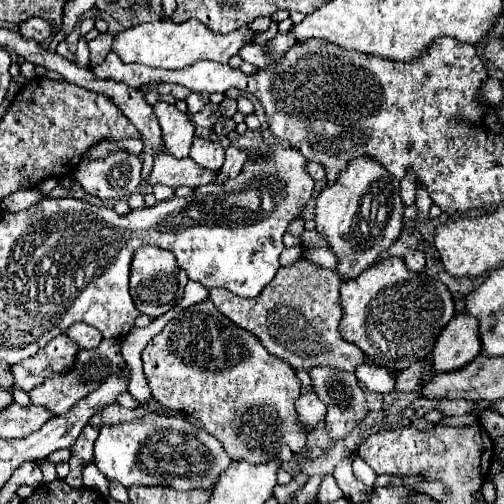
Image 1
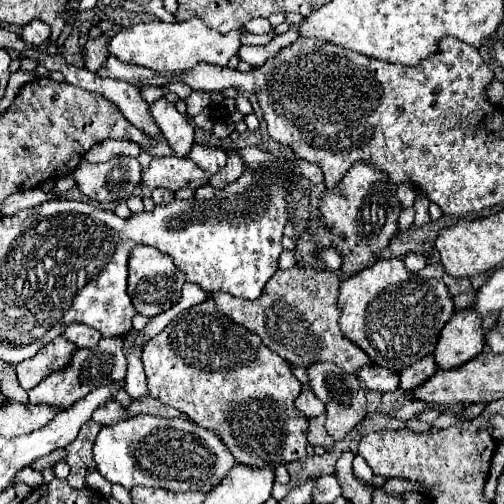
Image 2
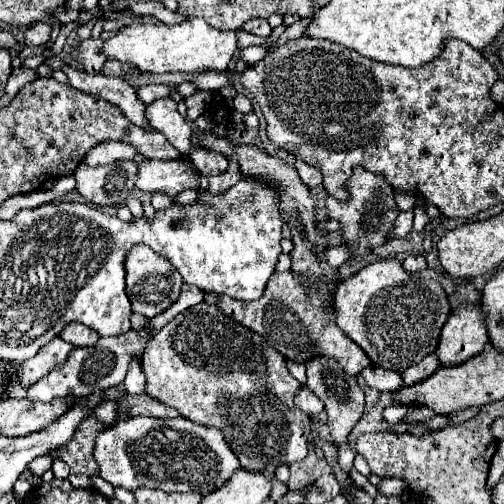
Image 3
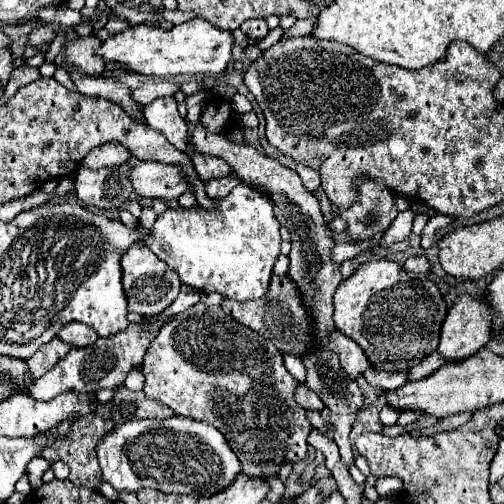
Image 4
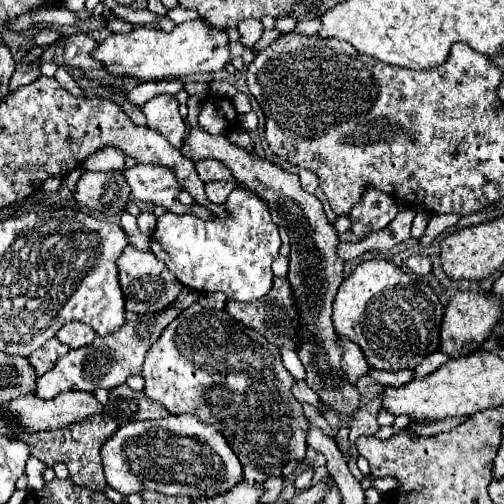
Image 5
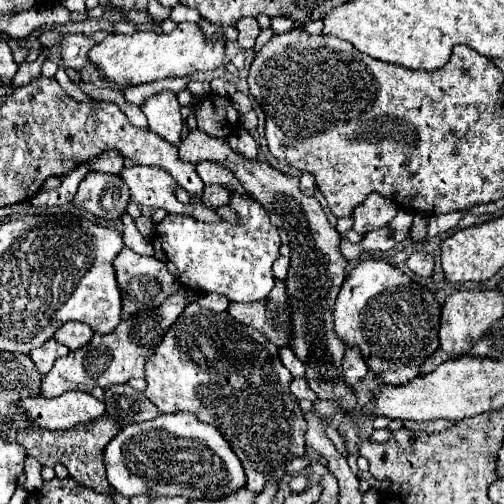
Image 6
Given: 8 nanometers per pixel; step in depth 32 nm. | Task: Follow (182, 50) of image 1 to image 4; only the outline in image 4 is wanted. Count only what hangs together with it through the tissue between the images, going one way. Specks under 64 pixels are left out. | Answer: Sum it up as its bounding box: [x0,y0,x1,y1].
[96,18,234,76]

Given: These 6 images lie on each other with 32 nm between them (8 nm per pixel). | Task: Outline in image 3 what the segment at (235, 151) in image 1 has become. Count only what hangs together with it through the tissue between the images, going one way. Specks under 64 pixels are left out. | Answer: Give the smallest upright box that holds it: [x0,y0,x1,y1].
[208,160,242,194]

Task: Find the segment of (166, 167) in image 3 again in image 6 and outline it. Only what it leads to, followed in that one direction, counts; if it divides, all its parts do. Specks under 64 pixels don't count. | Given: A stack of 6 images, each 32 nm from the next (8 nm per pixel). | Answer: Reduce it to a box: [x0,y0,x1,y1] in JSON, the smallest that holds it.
[120,166,222,223]

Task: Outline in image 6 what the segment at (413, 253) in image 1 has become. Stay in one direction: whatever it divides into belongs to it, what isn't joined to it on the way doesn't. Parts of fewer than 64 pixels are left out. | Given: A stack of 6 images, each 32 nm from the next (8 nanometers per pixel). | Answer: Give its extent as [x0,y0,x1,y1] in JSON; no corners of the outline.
[406,252,434,278]

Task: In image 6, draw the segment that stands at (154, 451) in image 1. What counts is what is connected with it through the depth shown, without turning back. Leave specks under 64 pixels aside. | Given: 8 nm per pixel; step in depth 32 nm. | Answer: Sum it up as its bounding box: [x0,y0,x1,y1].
[104,412,246,500]

